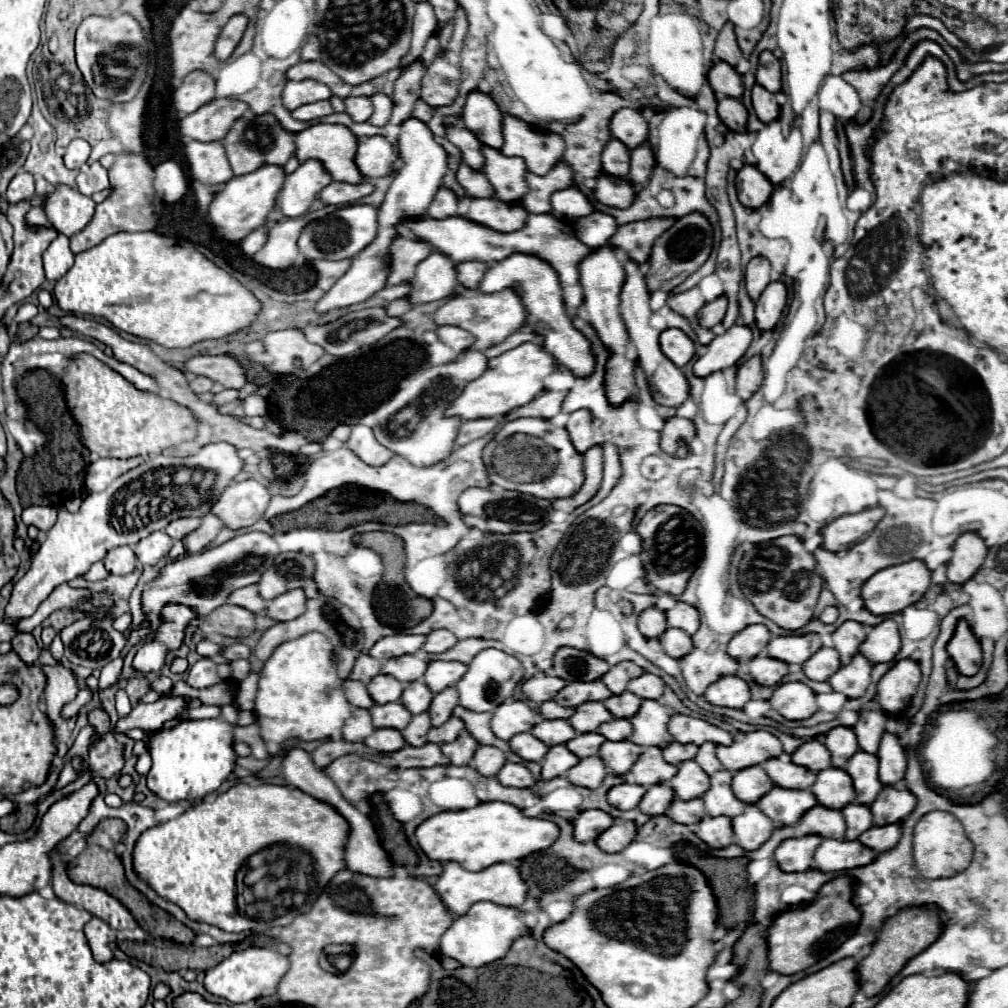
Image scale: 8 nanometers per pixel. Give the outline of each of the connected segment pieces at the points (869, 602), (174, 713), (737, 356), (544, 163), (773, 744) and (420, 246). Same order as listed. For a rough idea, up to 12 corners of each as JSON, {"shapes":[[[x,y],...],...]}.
{"shapes":[[[920,559],[886,567],[862,587],[874,615],[924,597],[930,569]],[[190,697],[140,703],[116,729],[158,731],[164,721],[188,711]],[[732,325],[712,339],[694,363],[694,373],[706,377],[736,365],[744,357],[752,329]],[[504,115],[502,153],[546,175],[562,159],[558,133]],[[760,729],[736,733],[716,753],[726,769],[738,771],[778,757],[782,743]],[[396,237],[390,243],[386,285],[414,277],[432,245]]]}

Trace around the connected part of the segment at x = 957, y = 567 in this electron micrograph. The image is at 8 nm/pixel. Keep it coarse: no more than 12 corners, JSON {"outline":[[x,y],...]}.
{"outline":[[962,533],[948,561],[948,579],[966,583],[988,547],[978,533]]}

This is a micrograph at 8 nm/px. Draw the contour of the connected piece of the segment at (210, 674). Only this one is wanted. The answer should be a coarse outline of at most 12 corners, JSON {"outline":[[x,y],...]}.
{"outline":[[202,657],[186,683],[194,689],[212,687],[220,681],[216,663]]}

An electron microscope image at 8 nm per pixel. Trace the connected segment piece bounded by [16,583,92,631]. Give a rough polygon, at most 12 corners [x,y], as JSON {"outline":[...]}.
{"outline":[[58,585],[34,615],[16,629],[32,631],[50,613],[72,609],[92,597],[88,589]]}

